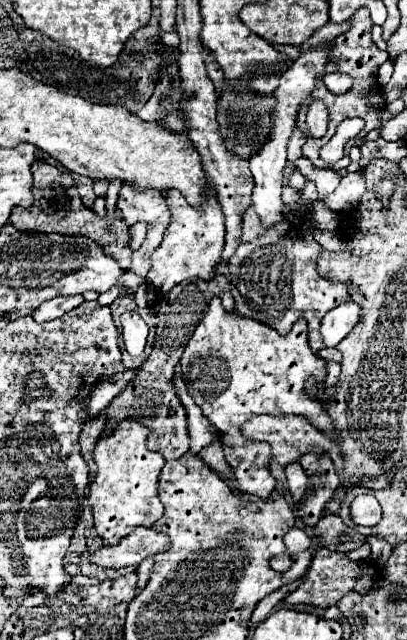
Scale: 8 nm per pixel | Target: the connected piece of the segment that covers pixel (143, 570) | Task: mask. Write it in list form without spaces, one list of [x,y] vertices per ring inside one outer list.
[[[146,559],[138,565],[138,589],[144,589],[146,583],[148,583],[148,577],[150,577],[150,571],[152,571],[152,565],[154,565],[154,559]]]

